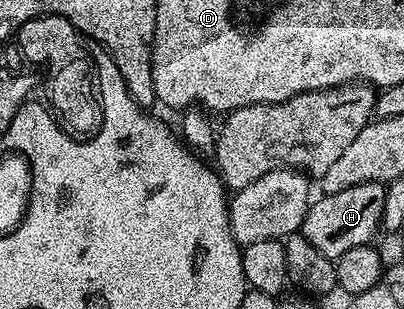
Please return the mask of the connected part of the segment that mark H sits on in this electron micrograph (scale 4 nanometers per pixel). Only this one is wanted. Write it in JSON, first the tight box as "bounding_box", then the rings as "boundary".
{"bounding_box":[300,182,385,260],"boundary":[[[379,182],[355,184],[355,188],[343,188],[343,192],[322,193],[321,199],[309,207],[301,225],[300,234],[306,237],[323,254],[336,260],[347,252],[347,248],[367,246],[374,241],[373,233],[378,233],[383,216],[385,186]]]}

